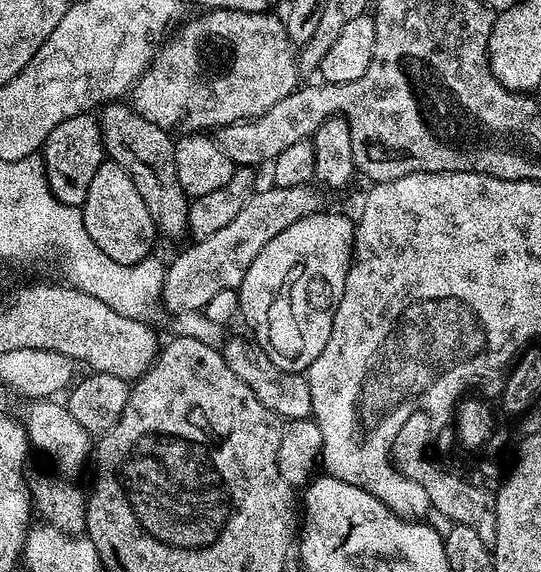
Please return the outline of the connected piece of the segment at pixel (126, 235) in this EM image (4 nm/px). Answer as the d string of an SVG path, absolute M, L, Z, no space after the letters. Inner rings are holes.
M111 162L100 165L98 174L94 174L94 182L90 182L82 209L87 233L107 257L118 263L132 264L147 258L153 251L152 243L158 240L156 224L150 218L150 210L146 210L146 202L142 202L142 194L138 194L131 174L122 170L122 166Z

